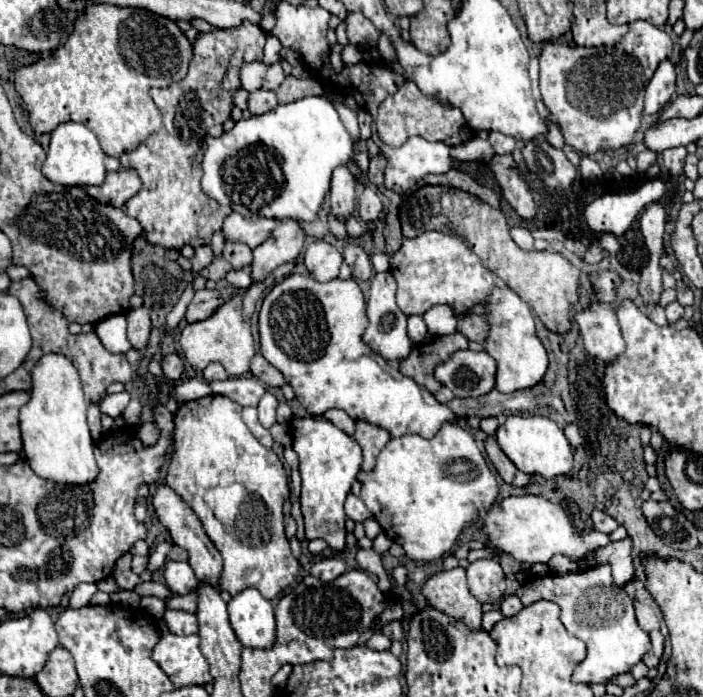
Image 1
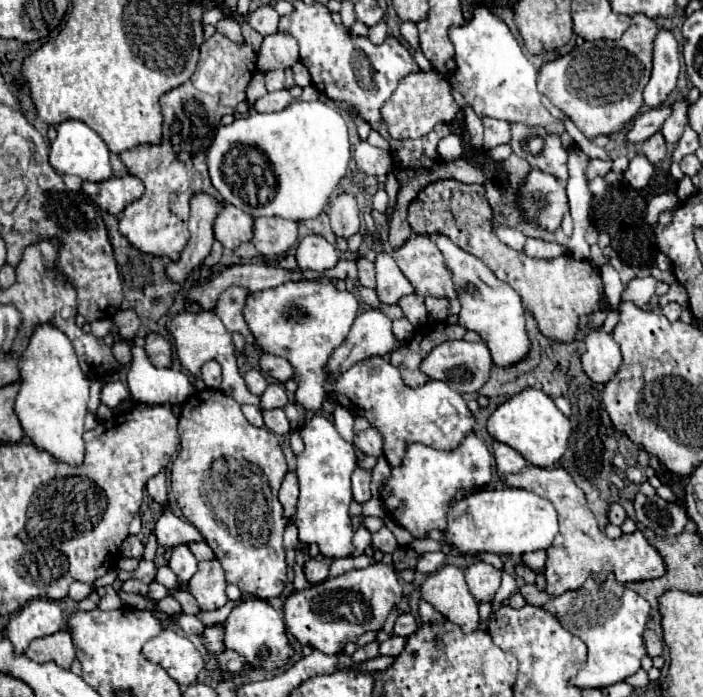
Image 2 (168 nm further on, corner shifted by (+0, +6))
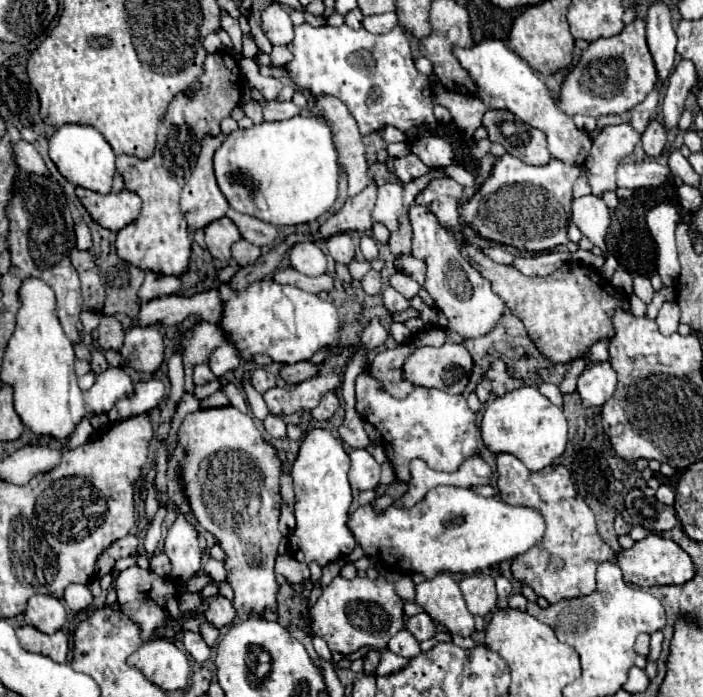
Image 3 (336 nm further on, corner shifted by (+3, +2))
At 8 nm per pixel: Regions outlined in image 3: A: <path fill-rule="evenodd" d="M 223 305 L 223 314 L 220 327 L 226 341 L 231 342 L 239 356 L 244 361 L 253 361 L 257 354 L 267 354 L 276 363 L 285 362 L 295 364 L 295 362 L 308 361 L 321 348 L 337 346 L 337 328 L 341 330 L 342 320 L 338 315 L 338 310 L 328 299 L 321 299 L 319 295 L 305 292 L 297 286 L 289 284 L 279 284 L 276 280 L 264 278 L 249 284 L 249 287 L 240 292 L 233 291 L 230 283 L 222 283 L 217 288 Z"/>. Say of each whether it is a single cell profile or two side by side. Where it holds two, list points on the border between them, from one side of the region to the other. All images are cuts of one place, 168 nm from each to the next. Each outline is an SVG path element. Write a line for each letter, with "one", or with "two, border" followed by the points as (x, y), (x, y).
A: one

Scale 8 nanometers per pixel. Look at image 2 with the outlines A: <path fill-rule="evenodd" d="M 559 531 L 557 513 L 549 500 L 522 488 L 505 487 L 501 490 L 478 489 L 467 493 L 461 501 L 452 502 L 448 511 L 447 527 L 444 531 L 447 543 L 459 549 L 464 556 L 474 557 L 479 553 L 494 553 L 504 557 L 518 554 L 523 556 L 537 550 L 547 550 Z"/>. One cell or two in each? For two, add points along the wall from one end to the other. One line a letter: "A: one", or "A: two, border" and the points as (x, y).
A: one

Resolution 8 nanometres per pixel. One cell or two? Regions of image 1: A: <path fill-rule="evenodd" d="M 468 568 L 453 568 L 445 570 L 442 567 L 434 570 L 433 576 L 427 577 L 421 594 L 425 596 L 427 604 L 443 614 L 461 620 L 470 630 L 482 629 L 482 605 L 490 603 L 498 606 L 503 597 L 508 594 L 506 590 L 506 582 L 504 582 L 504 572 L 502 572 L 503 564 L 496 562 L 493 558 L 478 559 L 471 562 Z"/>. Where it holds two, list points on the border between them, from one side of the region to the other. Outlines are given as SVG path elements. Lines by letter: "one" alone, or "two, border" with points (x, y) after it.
A: two, border (466, 570), (467, 588), (482, 604)

